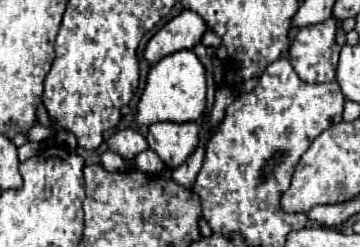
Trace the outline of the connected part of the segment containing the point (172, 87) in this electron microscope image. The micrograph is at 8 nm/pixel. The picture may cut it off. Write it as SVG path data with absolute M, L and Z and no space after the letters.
M177 51L163 57L147 75L145 91L137 105L137 121L151 125L157 121L197 121L207 105L207 79L205 67L193 51Z

